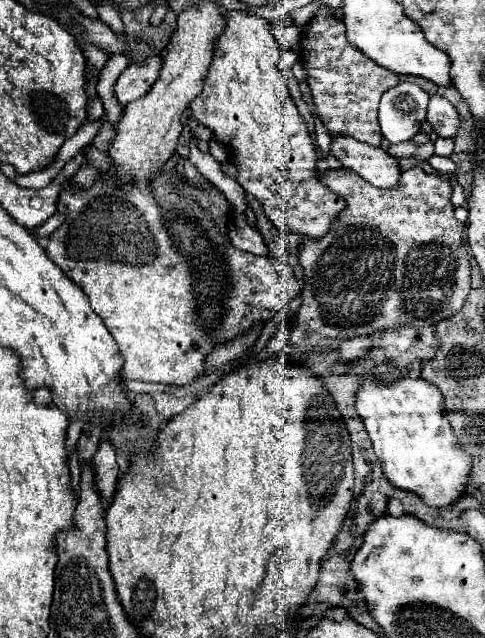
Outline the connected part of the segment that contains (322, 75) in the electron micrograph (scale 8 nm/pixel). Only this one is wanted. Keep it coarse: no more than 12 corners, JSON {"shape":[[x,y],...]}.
{"shape":[[309,22],[301,60],[333,136],[379,146],[379,98],[399,76]]}

